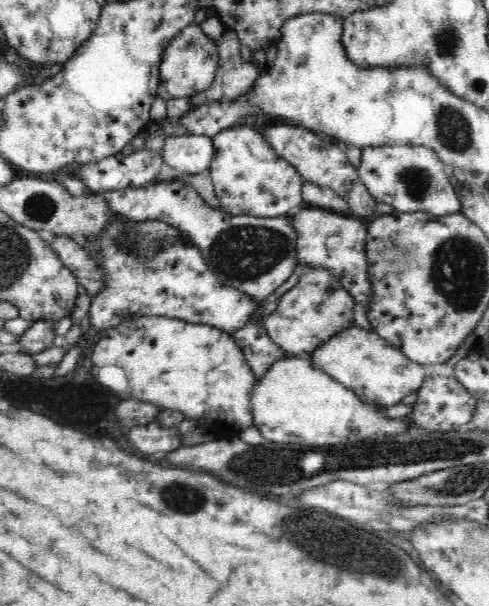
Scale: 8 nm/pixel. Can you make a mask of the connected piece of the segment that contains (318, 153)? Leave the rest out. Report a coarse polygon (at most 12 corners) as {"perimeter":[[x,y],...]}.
{"perimeter":[[268,126],[265,140],[306,181],[334,190],[353,216],[375,213],[357,168],[334,141]]}

